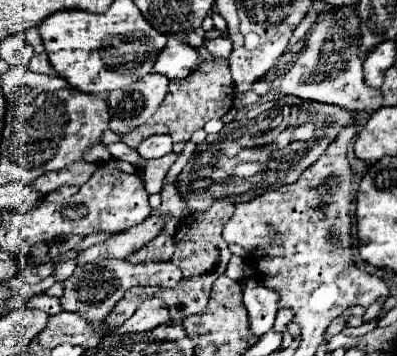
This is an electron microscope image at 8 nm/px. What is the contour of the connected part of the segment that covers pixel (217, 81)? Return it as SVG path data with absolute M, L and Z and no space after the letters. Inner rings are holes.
M213 59L213 61L203 61L193 73L189 73L185 79L177 79L169 83L169 93L165 97L165 101L161 103L161 107L157 109L157 113L143 123L141 127L137 127L135 131L131 131L129 135L123 135L121 141L127 143L129 147L137 147L143 139L157 135L157 133L167 133L173 137L173 151L183 151L185 143L189 141L191 133L201 129L205 125L205 121L209 119L221 119L233 103L233 79L229 73L229 65L227 59Z

